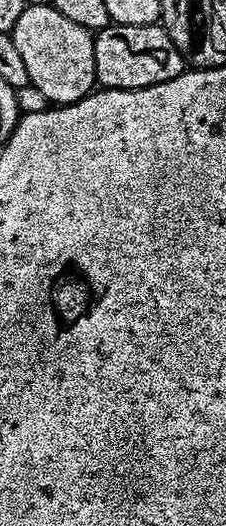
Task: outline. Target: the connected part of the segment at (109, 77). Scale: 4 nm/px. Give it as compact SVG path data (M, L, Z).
M161 23L116 24L94 32L94 53L96 54L96 81L103 89L147 88L168 82L184 70L180 50L168 38Z

